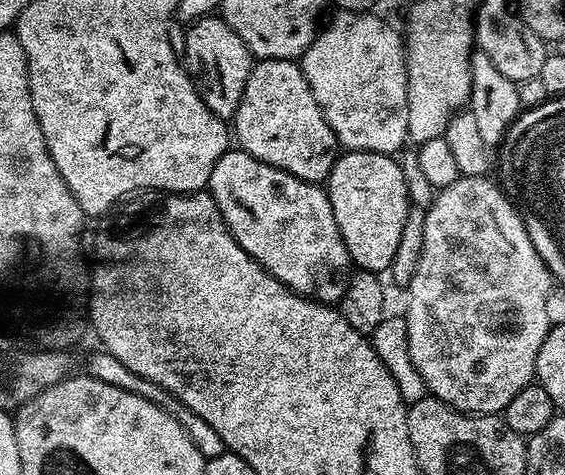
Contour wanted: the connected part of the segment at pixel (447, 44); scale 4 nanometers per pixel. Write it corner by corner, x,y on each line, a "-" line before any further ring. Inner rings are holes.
457,35
402,36
407,73
408,136
413,144
421,145
424,141
441,138
454,116
469,102
471,71
468,67
460,67
462,41

